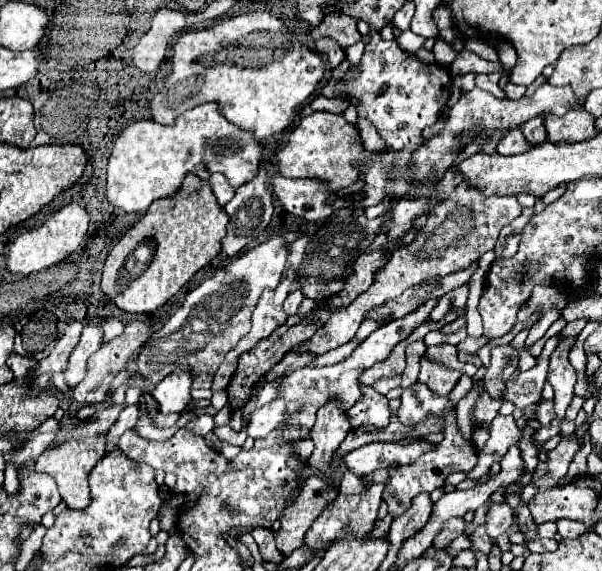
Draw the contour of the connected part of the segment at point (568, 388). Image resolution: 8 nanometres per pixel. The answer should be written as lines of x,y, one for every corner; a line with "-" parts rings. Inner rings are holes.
566,337
558,343
554,353
550,355
550,367
548,367
548,383
554,387
554,407
556,407
556,419
560,419
566,413
566,407
570,405
574,397
574,385
576,385
576,369
568,361
568,353
574,347
576,337

